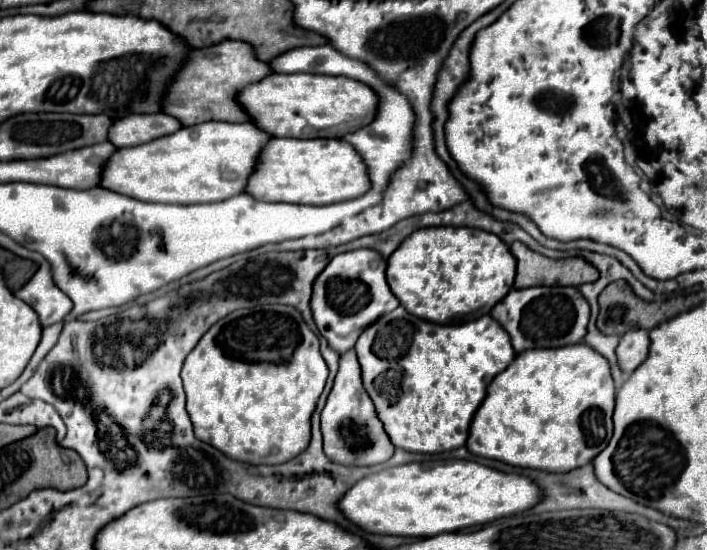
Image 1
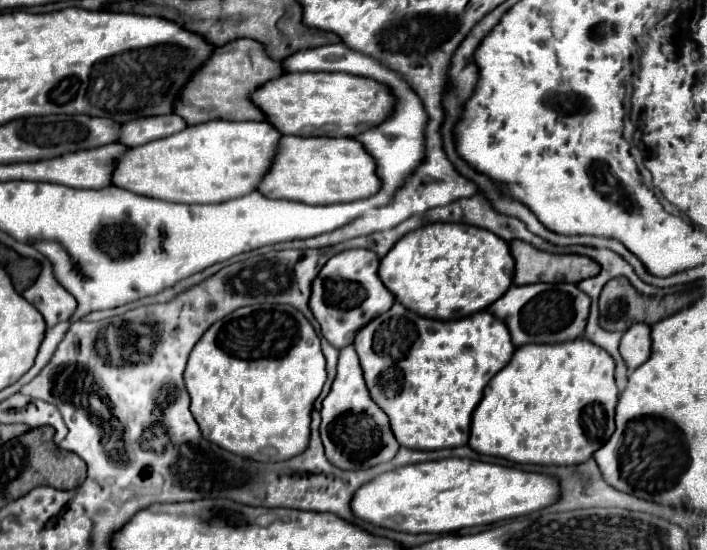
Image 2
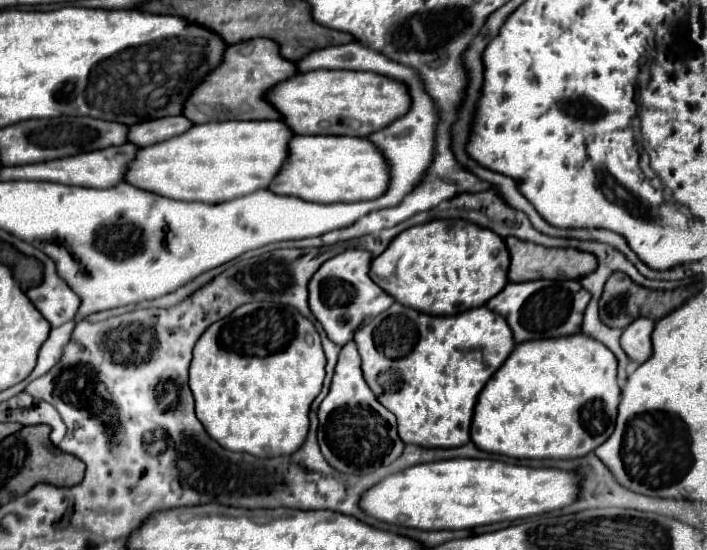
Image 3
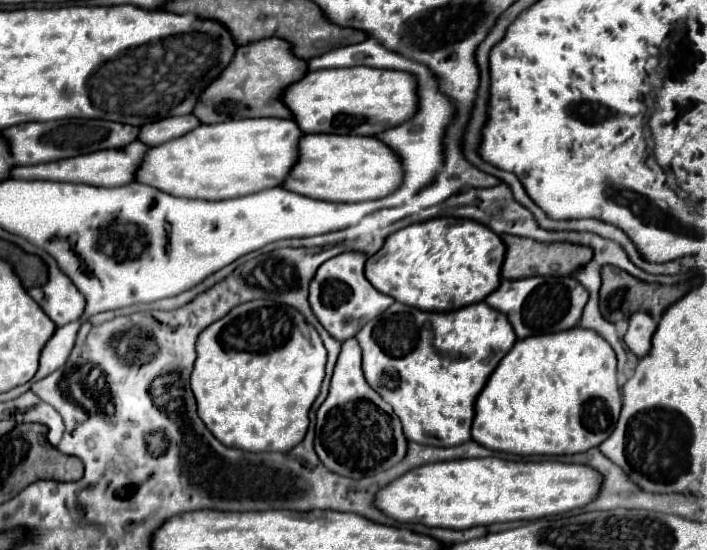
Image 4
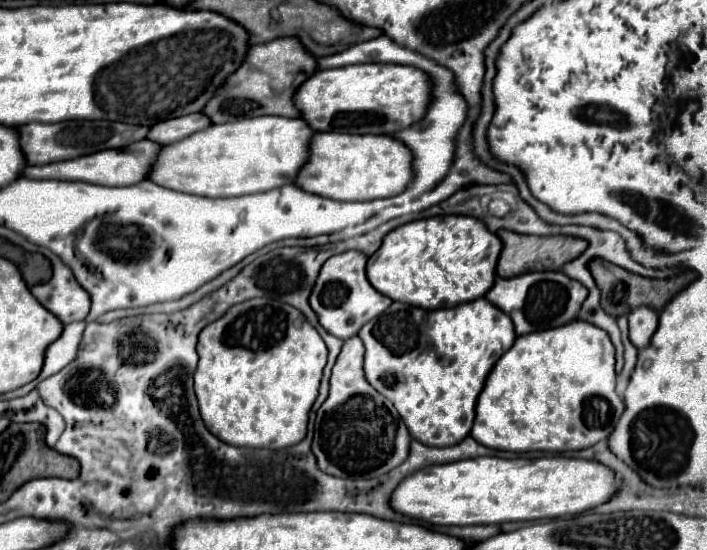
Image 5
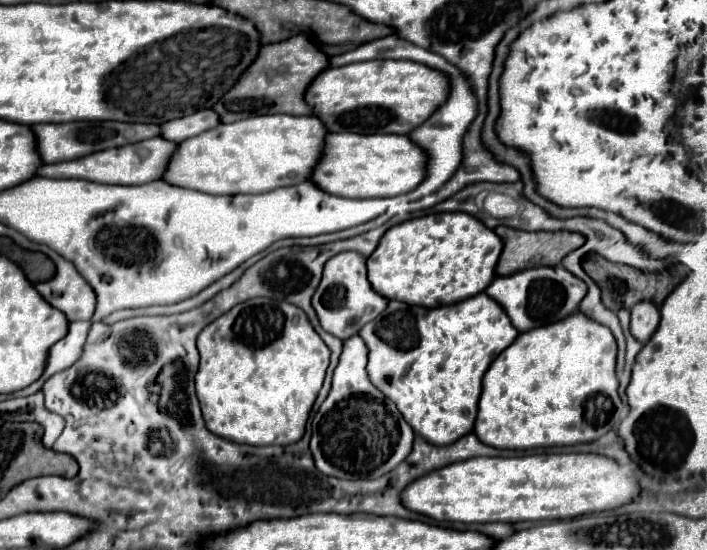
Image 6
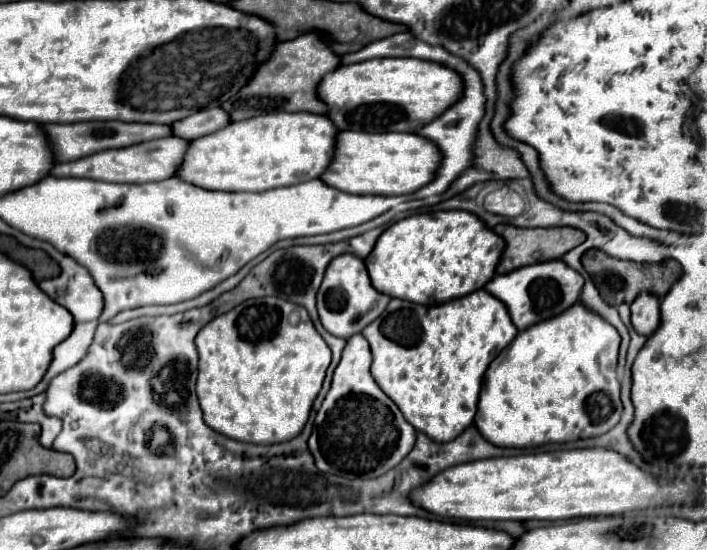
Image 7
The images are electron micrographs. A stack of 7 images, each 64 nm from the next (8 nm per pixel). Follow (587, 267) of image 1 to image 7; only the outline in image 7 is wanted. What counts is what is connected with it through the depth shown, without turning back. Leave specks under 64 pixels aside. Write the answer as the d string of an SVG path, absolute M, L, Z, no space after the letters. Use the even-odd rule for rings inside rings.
M498 224L498 226L494 226L494 232L506 240L504 254L496 268L498 274L506 274L510 270L516 270L520 266L534 264L534 262L562 258L568 250L572 250L574 246L578 246L586 240L586 234L582 234L582 230L568 228L568 226L562 226L562 228L518 228L512 224Z

